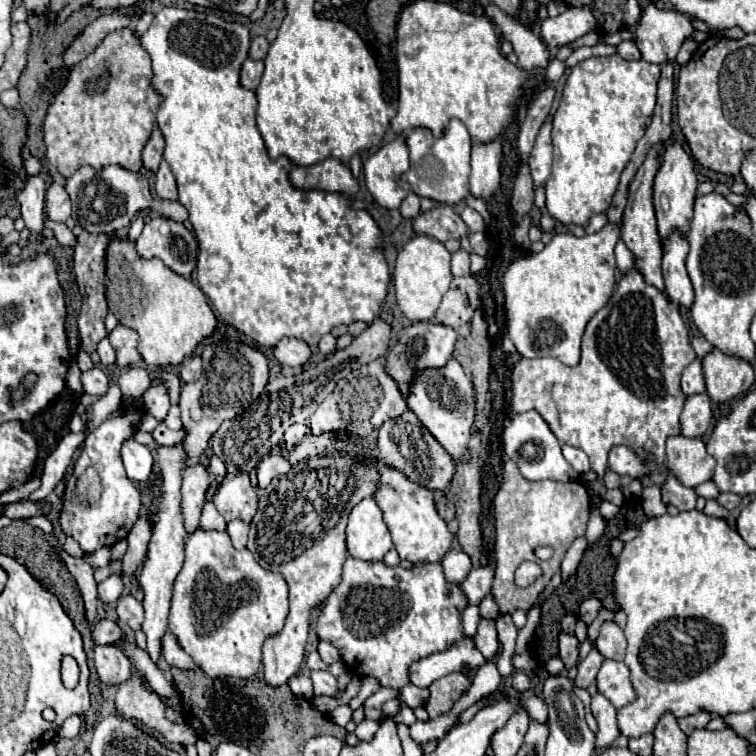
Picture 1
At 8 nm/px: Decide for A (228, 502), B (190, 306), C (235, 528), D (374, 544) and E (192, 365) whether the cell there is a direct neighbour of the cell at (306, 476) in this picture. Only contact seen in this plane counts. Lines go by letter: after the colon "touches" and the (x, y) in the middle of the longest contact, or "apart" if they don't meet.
A: touches (256, 508)
B: apart
C: touches (248, 535)
D: touches (347, 522)
E: apart

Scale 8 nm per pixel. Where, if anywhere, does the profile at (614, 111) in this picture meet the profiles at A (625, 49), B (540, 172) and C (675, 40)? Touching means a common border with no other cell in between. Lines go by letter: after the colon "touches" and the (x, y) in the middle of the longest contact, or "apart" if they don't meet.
A: touches (626, 58)
B: touches (552, 150)
C: touches (650, 62)

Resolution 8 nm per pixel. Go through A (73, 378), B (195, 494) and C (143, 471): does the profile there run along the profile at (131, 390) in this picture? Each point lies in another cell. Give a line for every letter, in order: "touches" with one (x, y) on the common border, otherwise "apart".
A: apart
B: apart
C: apart

